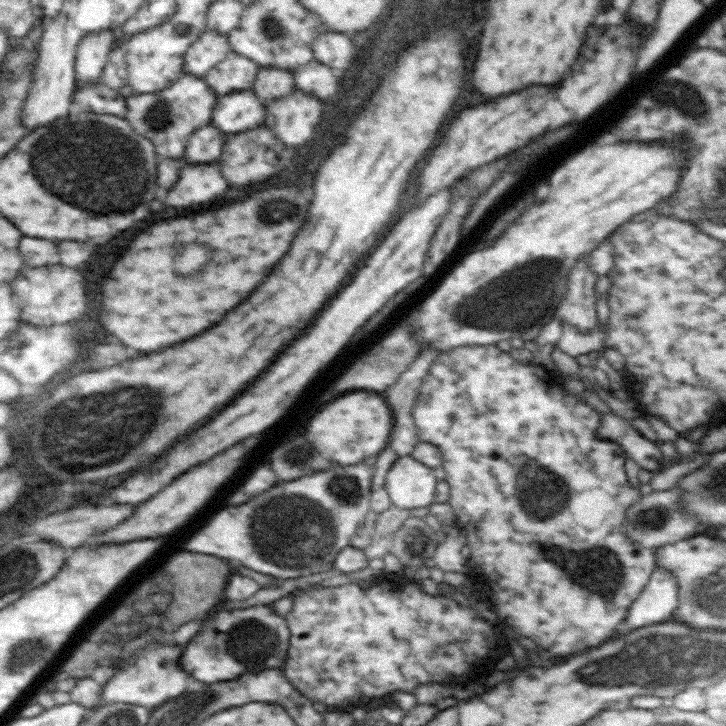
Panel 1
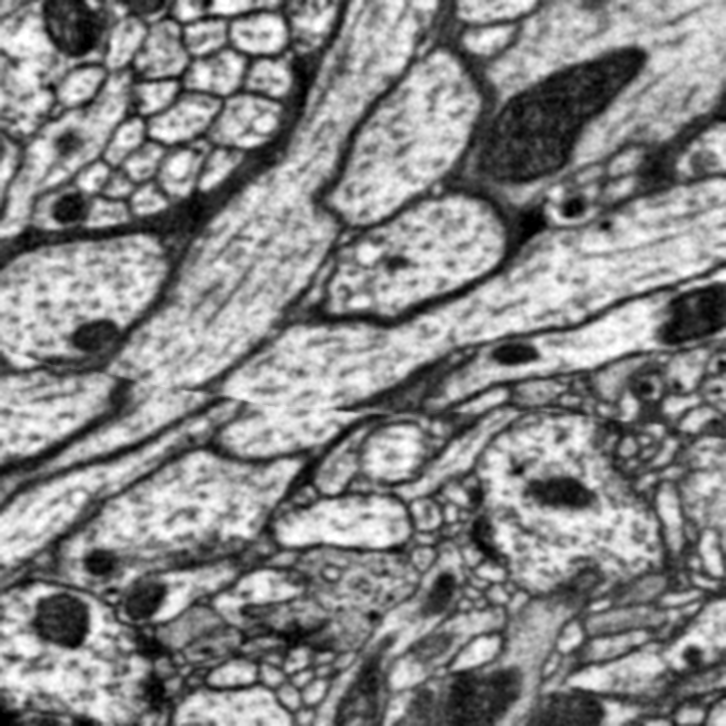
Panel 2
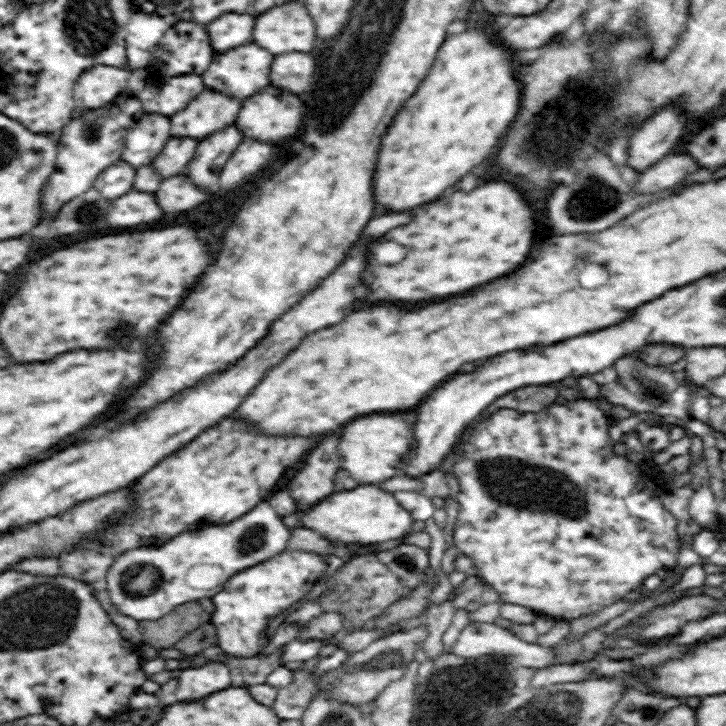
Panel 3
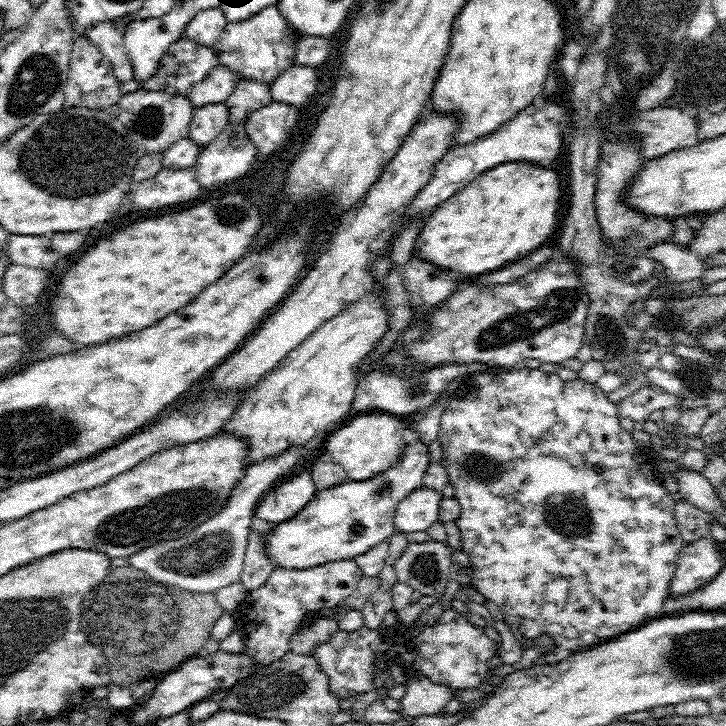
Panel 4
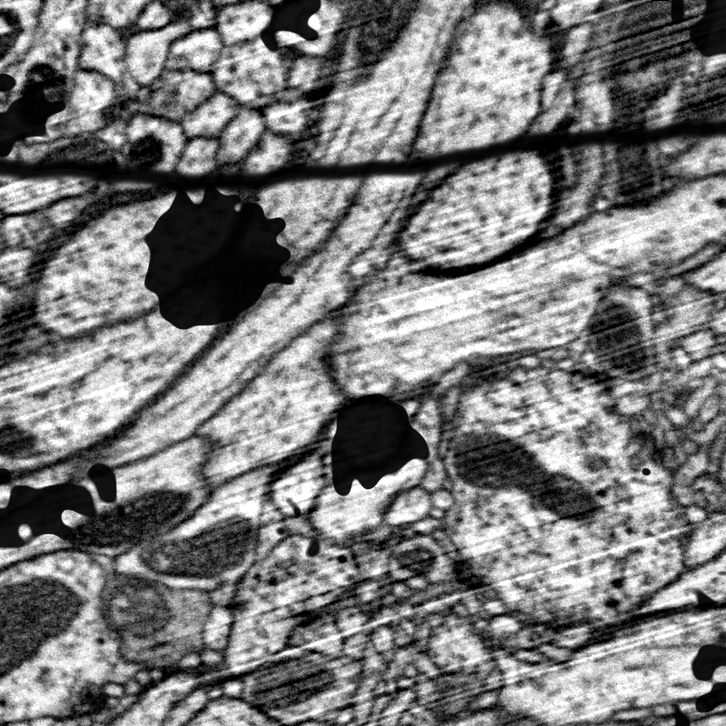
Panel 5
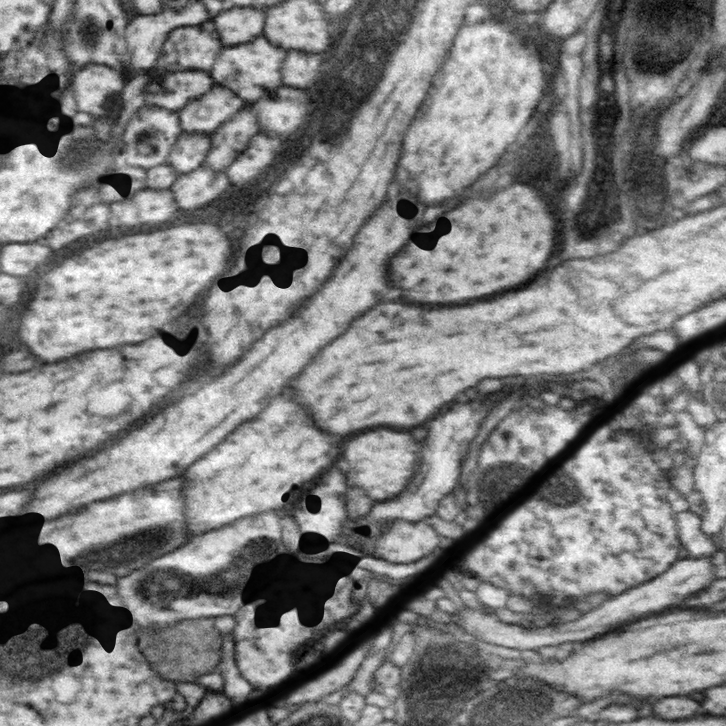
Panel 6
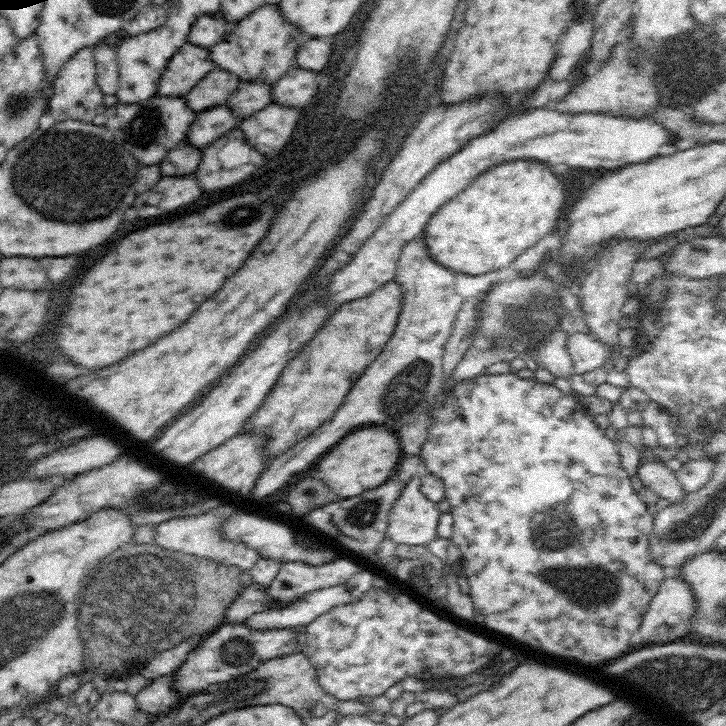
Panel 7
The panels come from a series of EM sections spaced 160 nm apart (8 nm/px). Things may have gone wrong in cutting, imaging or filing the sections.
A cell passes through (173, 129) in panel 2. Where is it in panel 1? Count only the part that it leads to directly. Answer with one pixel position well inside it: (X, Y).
(235, 74)

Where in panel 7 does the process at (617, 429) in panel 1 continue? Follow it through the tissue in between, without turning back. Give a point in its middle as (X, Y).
(654, 476)

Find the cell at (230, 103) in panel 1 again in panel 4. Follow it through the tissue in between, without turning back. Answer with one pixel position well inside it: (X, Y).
(211, 120)

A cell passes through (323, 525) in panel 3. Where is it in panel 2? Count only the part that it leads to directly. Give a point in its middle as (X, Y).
(353, 521)

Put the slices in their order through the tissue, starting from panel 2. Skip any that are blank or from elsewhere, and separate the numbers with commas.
2, 3, 6, 5, 4, 7, 1

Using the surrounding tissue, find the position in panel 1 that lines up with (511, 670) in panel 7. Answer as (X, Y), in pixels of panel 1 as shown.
(493, 681)

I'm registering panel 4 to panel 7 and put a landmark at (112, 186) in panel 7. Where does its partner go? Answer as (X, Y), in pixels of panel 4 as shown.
(121, 169)

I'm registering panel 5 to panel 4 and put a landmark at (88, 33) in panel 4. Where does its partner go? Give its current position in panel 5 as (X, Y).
(88, 50)

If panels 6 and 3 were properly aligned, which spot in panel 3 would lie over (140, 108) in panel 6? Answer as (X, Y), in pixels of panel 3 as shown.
(137, 104)

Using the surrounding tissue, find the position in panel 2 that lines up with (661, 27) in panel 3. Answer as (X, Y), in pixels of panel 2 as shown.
(644, 24)

